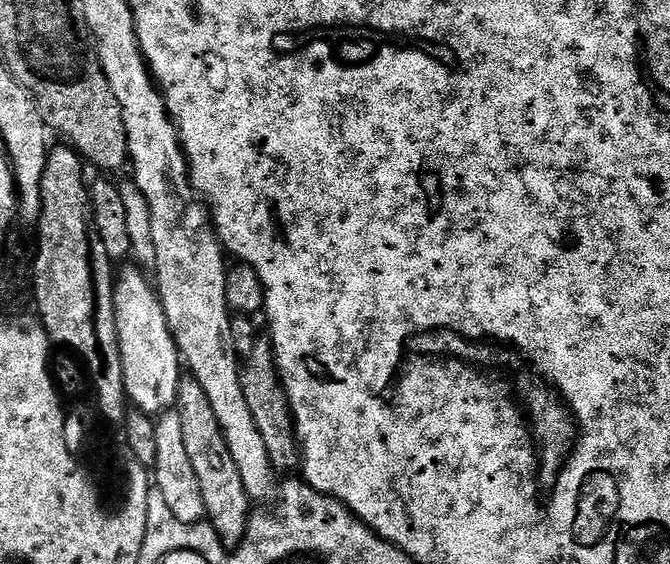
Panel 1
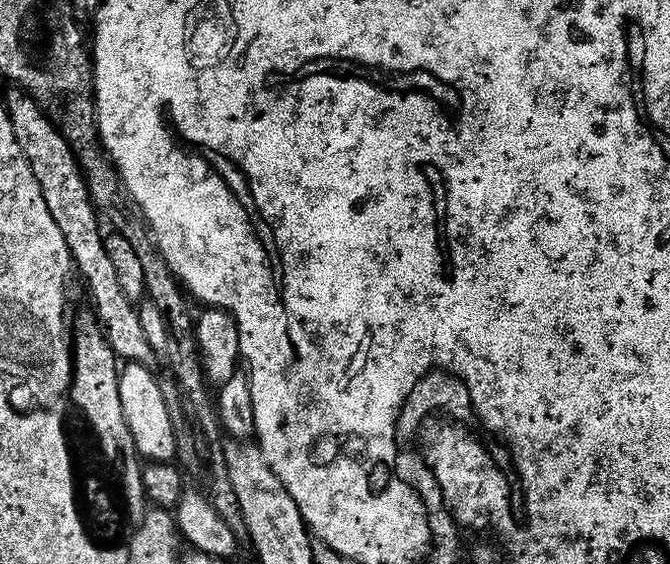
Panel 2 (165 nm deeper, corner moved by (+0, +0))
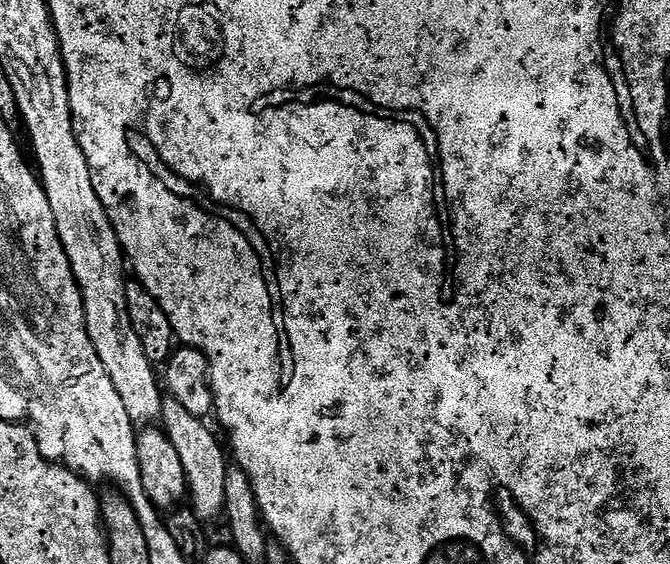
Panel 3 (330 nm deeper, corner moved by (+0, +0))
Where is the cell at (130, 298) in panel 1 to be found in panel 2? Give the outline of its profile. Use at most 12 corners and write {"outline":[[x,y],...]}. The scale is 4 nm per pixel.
{"outline":[[151,368],[120,374],[122,414],[145,461],[178,456],[174,414]]}

